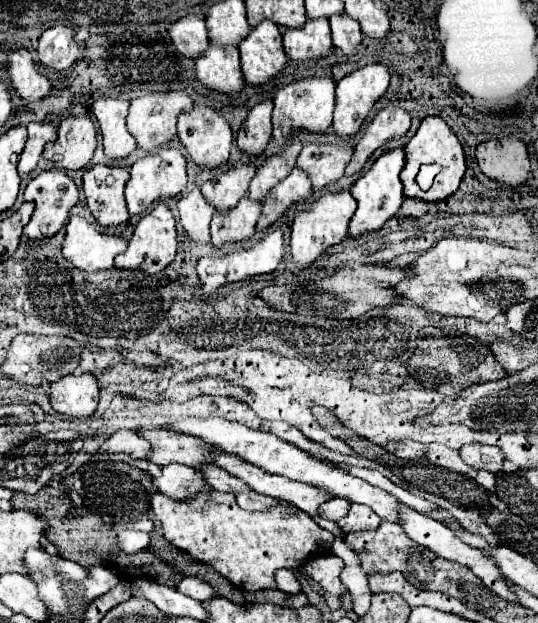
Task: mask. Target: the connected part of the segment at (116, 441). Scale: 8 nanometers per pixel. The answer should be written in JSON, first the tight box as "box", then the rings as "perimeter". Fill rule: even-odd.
{"box":[98,429,150,459],"perimeter":[[[120,429],[114,435],[110,435],[102,447],[98,447],[98,453],[124,453],[132,459],[148,459],[150,457],[150,443],[140,437],[136,431]]]}

